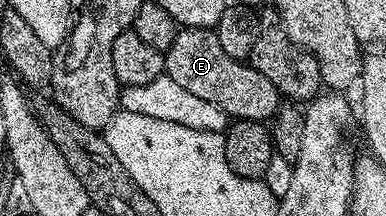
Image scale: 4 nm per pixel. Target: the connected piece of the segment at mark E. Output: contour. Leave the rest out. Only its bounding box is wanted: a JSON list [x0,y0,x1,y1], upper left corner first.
[164,26,283,122]

